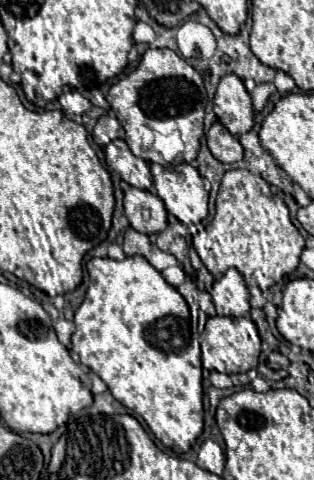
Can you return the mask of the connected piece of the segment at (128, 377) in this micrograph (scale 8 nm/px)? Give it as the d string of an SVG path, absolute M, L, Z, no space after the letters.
M128 256L128 258L124 258L124 260L92 258L92 260L88 260L86 268L88 268L88 274L90 274L90 288L88 288L88 292L86 292L80 308L78 308L76 314L74 314L76 332L72 334L71 351L76 352L78 358L80 358L80 362L82 362L84 366L88 366L94 374L98 374L98 376L108 384L108 390L112 392L112 396L114 396L120 404L124 404L128 410L132 410L132 412L136 412L138 416L144 418L144 422L148 424L148 428L154 432L154 436L156 436L166 448L174 450L176 454L186 452L186 450L196 442L196 438L202 434L204 424L203 367L202 362L200 362L198 328L196 328L196 332L192 330L192 318L190 318L190 308L188 308L186 300L180 296L180 292L178 292L174 286L170 286L170 284L162 278L162 274L160 274L156 268L152 268L152 266L148 264L148 260L144 260L144 256Z

